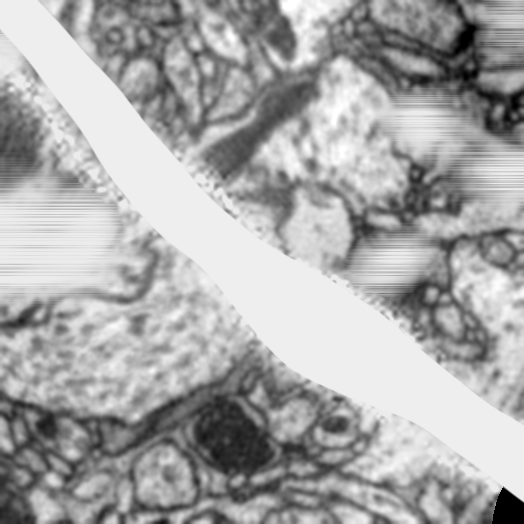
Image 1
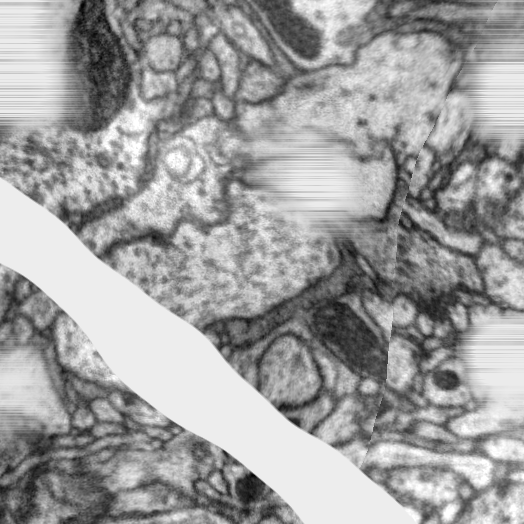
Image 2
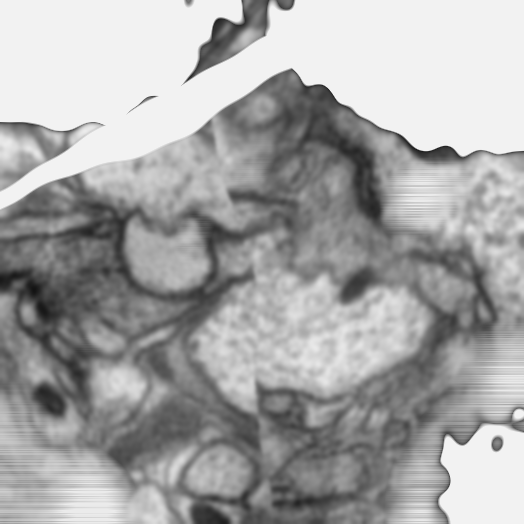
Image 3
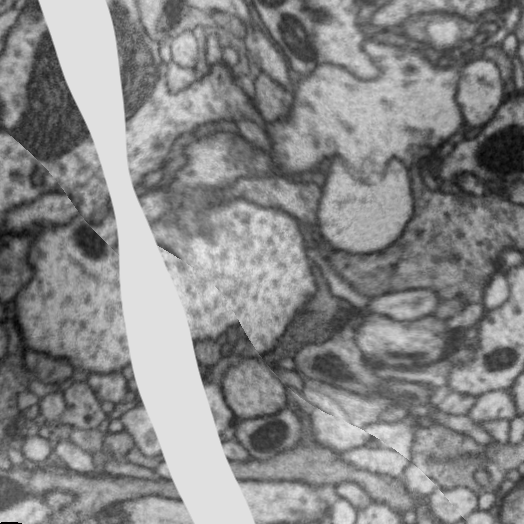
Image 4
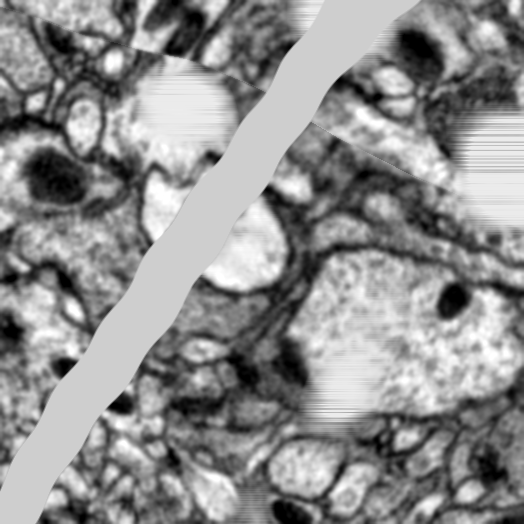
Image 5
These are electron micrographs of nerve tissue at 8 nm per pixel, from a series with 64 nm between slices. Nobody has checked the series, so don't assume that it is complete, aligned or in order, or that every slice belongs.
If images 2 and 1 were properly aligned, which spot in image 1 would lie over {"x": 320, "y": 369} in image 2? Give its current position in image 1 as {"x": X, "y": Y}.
{"x": 195, "y": 476}

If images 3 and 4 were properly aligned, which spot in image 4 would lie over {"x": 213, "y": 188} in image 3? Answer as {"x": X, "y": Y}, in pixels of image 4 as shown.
{"x": 311, "y": 123}

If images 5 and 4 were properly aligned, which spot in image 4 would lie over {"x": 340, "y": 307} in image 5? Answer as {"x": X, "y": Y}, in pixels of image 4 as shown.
{"x": 273, "y": 259}

